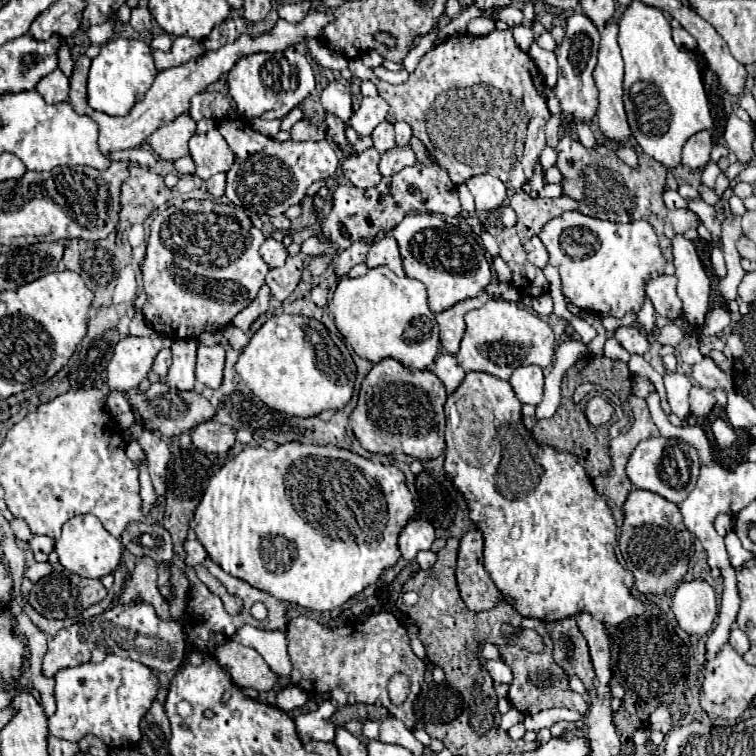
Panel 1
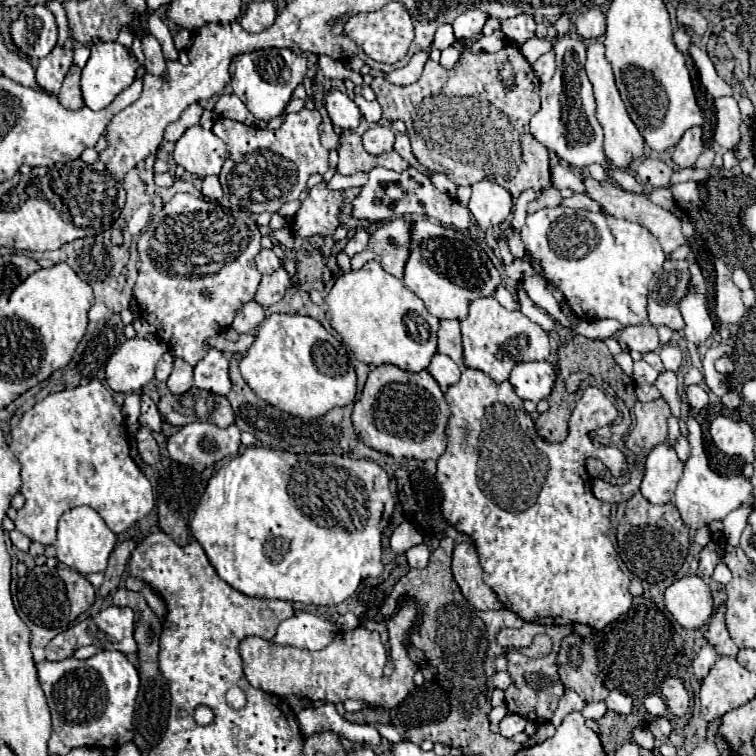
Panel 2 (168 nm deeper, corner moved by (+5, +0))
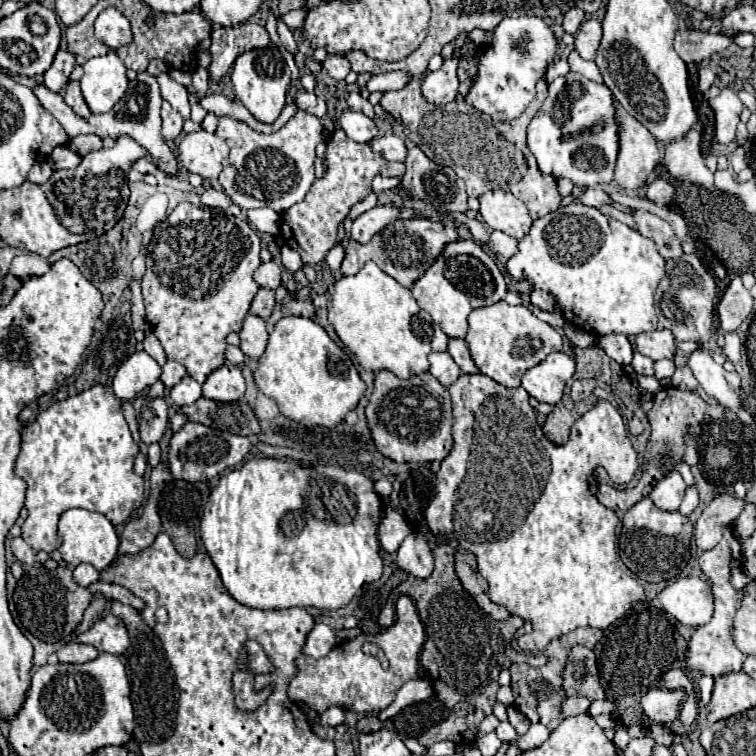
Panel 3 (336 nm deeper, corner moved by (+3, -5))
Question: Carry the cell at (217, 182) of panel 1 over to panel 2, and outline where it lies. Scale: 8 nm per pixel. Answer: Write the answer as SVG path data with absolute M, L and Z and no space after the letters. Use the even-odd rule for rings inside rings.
M212 175L212 177L206 177L204 181L202 181L202 195L206 197L206 199L210 199L210 201L216 201L216 199L220 199L224 193L222 193L222 187L220 187L220 181L218 181L218 177L216 175Z

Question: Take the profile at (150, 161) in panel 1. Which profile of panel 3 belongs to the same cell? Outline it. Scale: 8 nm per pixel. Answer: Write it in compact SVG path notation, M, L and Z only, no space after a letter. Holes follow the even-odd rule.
M58 146L58 148L54 148L54 152L52 152L50 158L48 158L48 162L50 162L50 166L52 166L54 170L58 170L58 168L74 168L74 166L78 166L80 160L82 160L82 158L80 158L76 152L68 150L68 146Z

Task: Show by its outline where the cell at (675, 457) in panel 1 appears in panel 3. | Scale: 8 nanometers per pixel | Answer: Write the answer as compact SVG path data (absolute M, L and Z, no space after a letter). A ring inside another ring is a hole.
M672 470L670 474L666 474L650 492L650 500L660 508L660 510L668 510L674 512L678 510L682 498L684 498L684 490L686 490L686 482L682 480L680 472Z

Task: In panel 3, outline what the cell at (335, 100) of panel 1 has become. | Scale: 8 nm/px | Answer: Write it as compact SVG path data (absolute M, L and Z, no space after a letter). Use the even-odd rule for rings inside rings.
M346 108L342 114L340 114L340 120L338 120L338 126L346 132L346 136L354 142L372 142L378 134L376 130L376 124L364 116L362 112L354 112L350 108Z

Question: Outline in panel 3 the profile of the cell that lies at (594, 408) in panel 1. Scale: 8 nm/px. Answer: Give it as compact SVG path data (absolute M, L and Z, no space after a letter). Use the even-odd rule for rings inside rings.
M462 374L450 388L450 396L452 396L452 408L454 408L454 426L452 426L452 436L454 436L454 448L452 452L442 460L442 468L438 472L438 484L436 484L436 494L426 510L426 520L428 526L434 534L454 534L456 542L472 552L478 560L478 570L480 574L486 578L488 586L490 586L490 600L506 606L510 614L520 616L522 620L530 620L536 626L536 632L524 634L518 638L518 646L524 652L536 652L536 650L544 650L548 646L548 642L552 638L558 638L562 634L568 634L580 626L590 626L590 628L598 628L598 630L606 630L610 624L614 624L616 620L620 620L622 616L626 616L626 612L632 608L632 604L636 604L638 600L642 600L644 596L644 588L642 584L624 572L624 568L620 566L620 556L618 556L618 548L616 548L616 524L618 524L618 516L614 510L608 510L606 506L602 506L596 500L596 480L592 476L596 466L606 466L606 472L610 476L610 480L614 484L628 484L636 470L638 470L638 454L632 448L628 436L626 436L626 426L622 422L620 412L604 398L600 398L596 402L594 408L590 408L586 414L582 414L576 422L574 422L574 430L570 430L570 440L566 442L566 446L556 446L552 444L544 434L542 428L536 420L536 412L534 408L528 404L528 392L524 388L506 388L498 382L494 382L492 378L484 376L484 374Z

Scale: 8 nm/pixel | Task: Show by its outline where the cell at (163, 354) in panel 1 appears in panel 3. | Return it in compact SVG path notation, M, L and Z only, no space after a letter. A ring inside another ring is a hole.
M168 360L164 366L162 366L162 376L160 380L166 384L166 388L172 388L174 384L178 384L182 380L182 376L186 376L186 370L182 364L174 362L174 360Z

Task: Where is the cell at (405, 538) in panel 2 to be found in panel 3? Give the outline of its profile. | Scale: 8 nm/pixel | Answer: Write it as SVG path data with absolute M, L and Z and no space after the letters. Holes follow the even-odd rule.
M386 508L384 510L384 518L380 522L380 528L378 528L378 538L380 538L380 546L394 554L398 550L398 546L402 544L402 540L410 534L410 528L404 520L402 514L398 514L396 510L392 508Z

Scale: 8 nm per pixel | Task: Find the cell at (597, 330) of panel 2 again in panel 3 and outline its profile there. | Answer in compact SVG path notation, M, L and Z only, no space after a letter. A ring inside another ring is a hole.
M624 334L594 336L594 340L618 364L630 364L632 362L632 344Z

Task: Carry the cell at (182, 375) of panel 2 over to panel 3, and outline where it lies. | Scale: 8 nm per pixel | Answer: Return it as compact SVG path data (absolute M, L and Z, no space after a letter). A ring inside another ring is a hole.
M190 376L182 378L182 380L170 390L170 400L172 400L176 406L194 404L200 396L202 396L202 386L200 386L198 382L194 382L194 378L190 378Z

